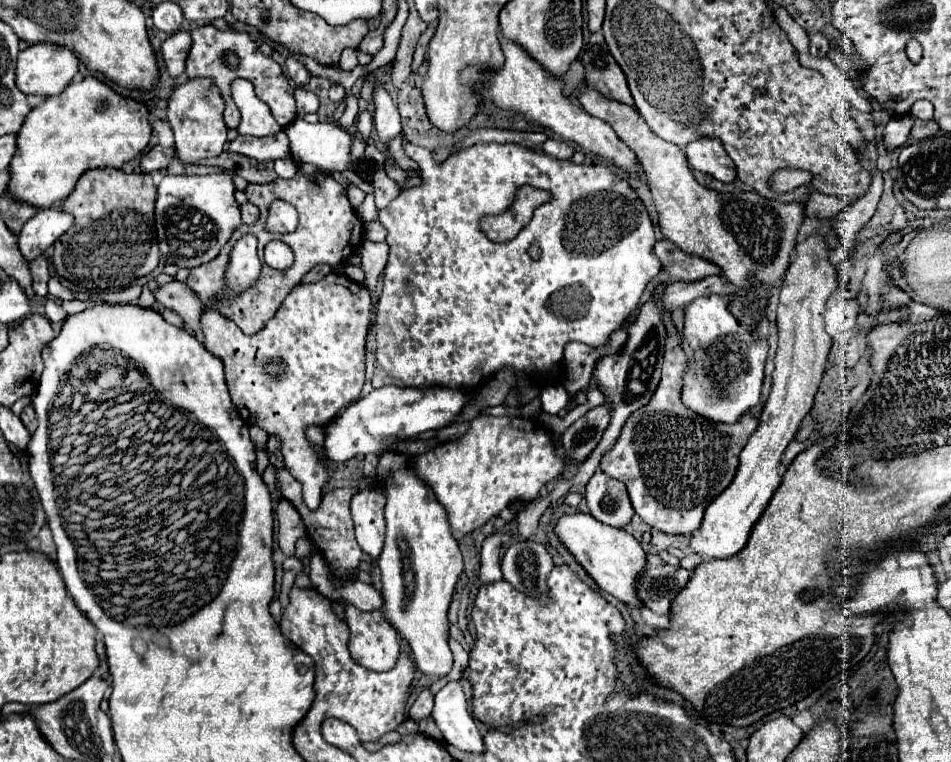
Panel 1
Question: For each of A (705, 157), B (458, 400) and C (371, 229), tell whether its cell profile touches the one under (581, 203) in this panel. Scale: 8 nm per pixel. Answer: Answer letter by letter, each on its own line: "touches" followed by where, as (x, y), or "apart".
A: apart
B: touches (424, 388)
C: touches (384, 227)

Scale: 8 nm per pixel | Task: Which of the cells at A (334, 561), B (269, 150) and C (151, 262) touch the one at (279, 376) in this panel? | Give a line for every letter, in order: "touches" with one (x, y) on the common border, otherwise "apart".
A: touches (301, 491)
B: apart
C: apart

